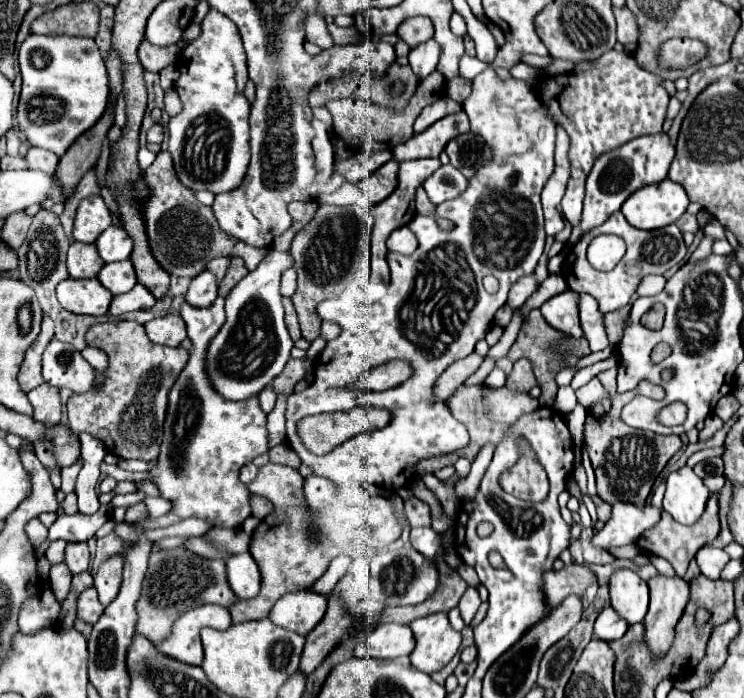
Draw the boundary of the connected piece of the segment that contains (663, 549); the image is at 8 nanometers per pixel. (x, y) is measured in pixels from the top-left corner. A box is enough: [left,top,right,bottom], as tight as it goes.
[638,493,720,577]

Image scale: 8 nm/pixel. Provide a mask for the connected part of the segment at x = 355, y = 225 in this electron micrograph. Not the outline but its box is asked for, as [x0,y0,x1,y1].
[290,205,362,341]

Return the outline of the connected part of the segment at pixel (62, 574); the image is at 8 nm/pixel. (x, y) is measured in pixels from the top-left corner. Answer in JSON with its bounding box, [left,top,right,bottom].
[50,563,72,603]

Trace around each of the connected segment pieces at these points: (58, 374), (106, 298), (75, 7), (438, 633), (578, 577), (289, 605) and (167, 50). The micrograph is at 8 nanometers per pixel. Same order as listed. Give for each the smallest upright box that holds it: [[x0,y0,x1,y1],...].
[[42,339,94,393],[56,279,112,315],[32,1,100,39],[410,613,462,673],[544,565,596,609],[270,589,328,635],[138,41,178,73]]

